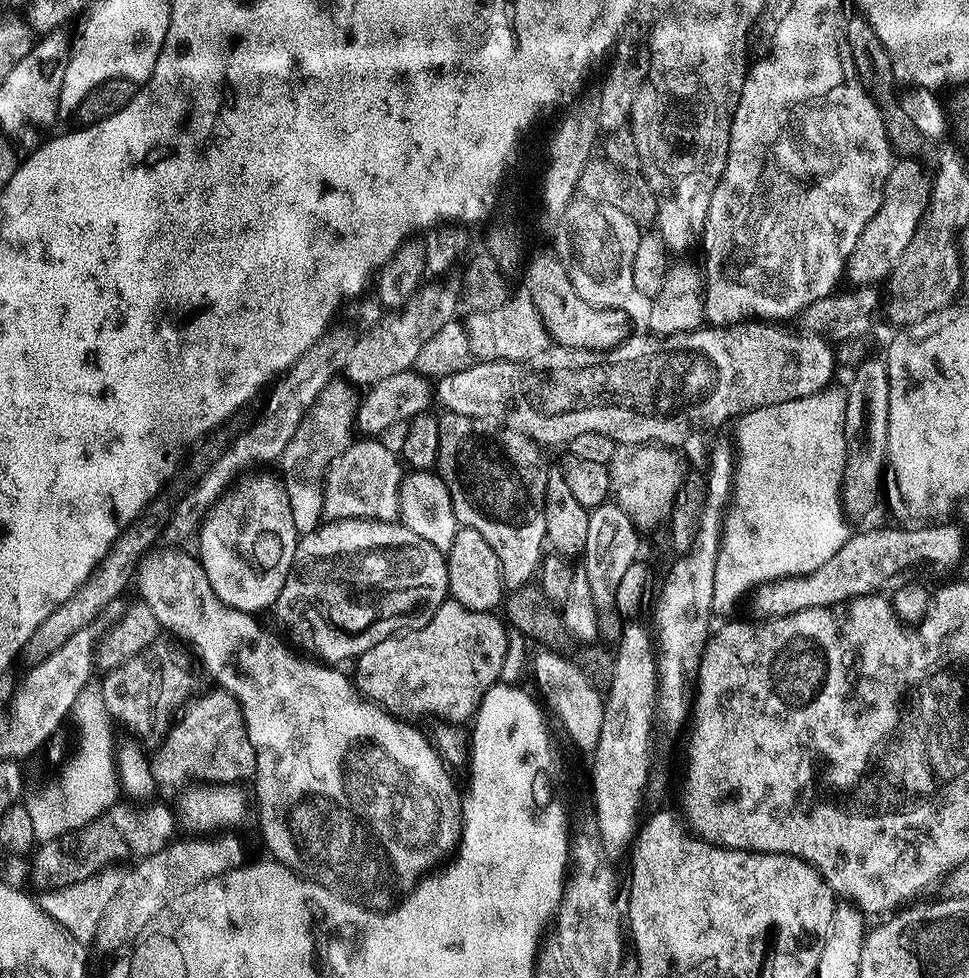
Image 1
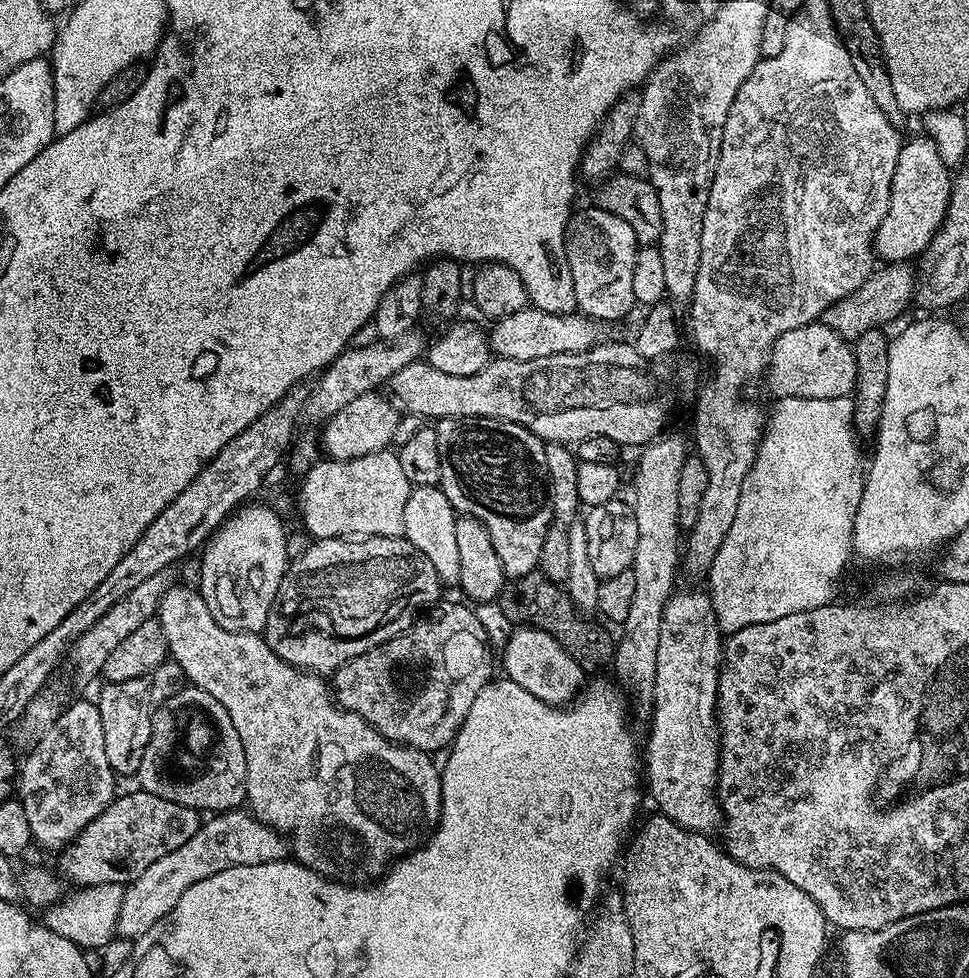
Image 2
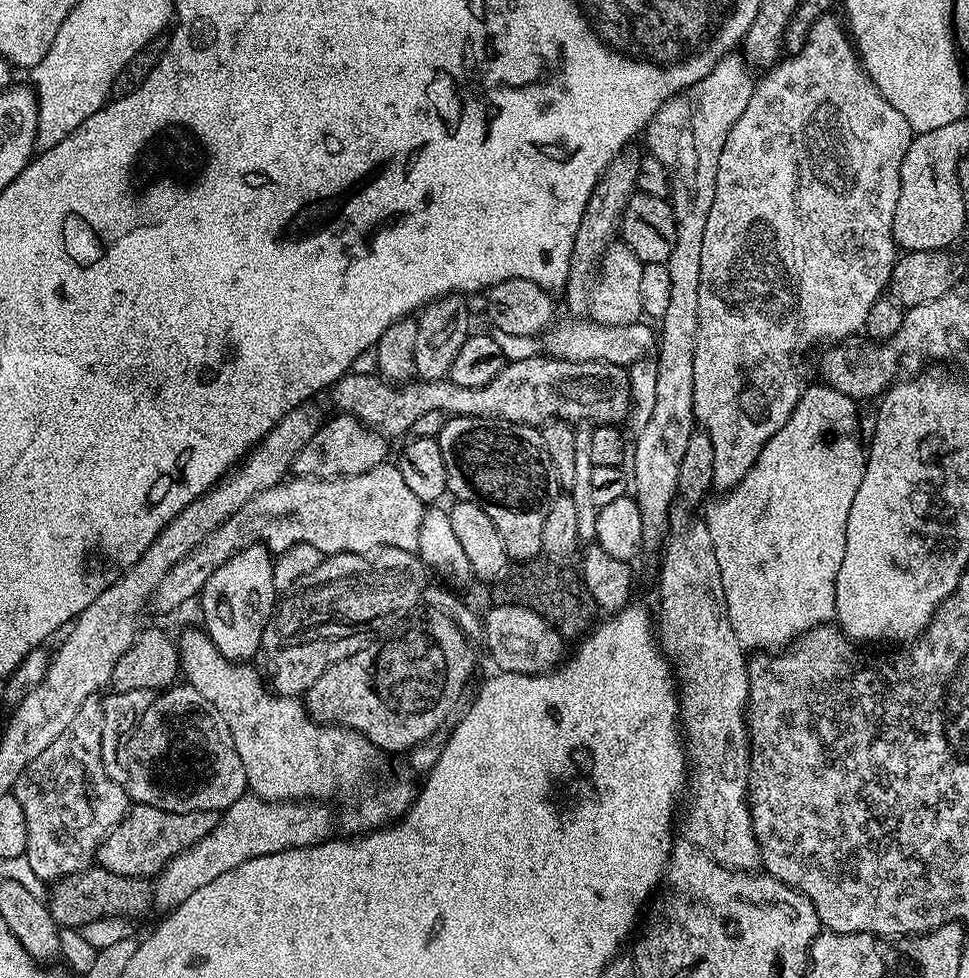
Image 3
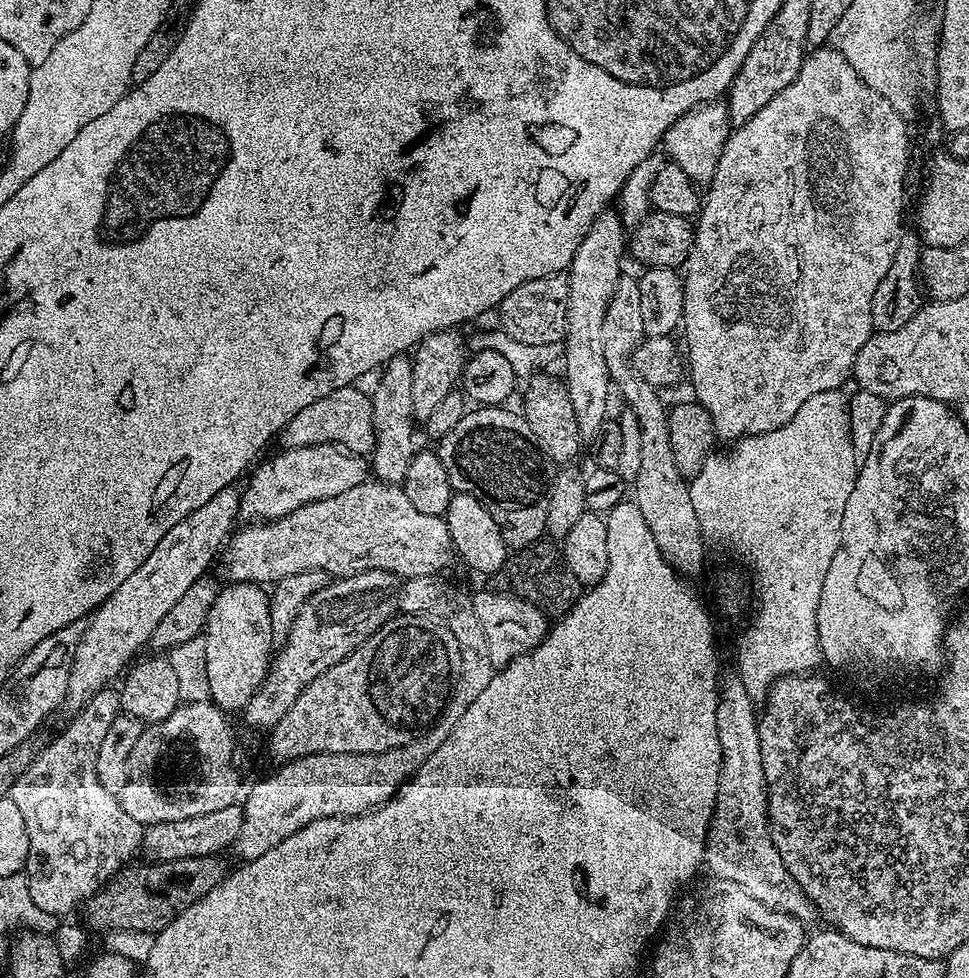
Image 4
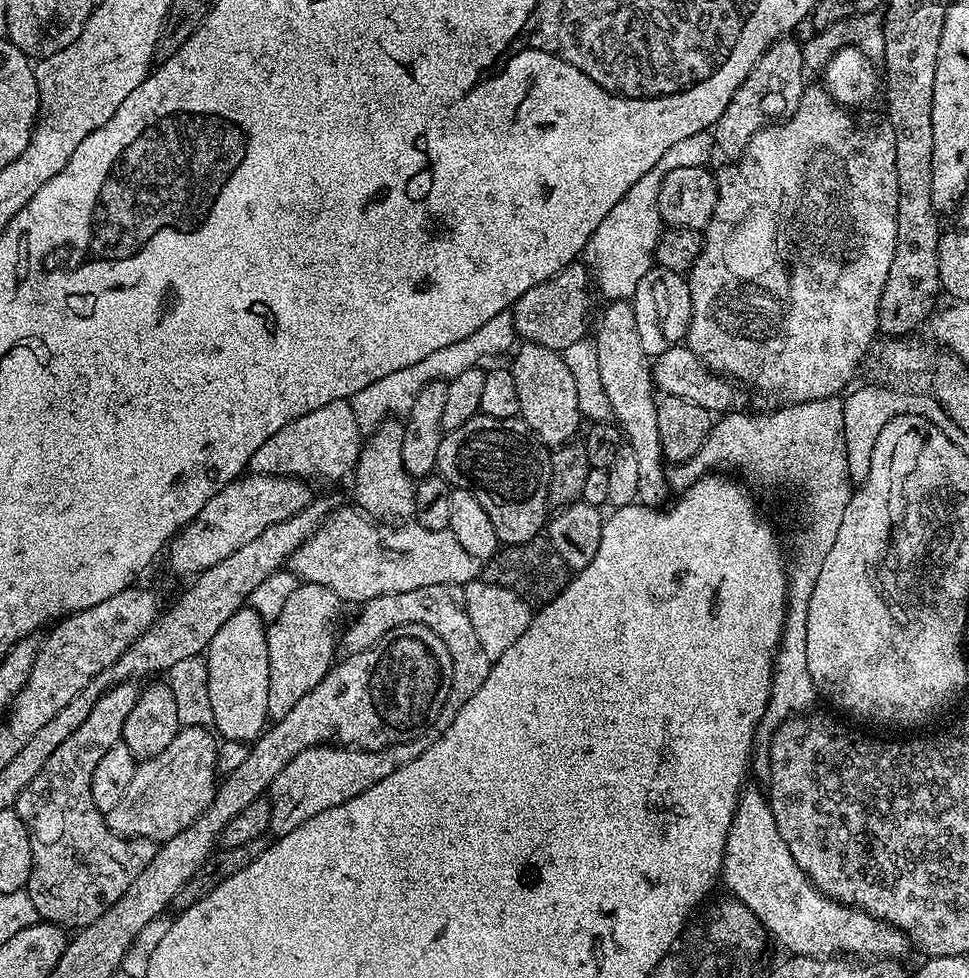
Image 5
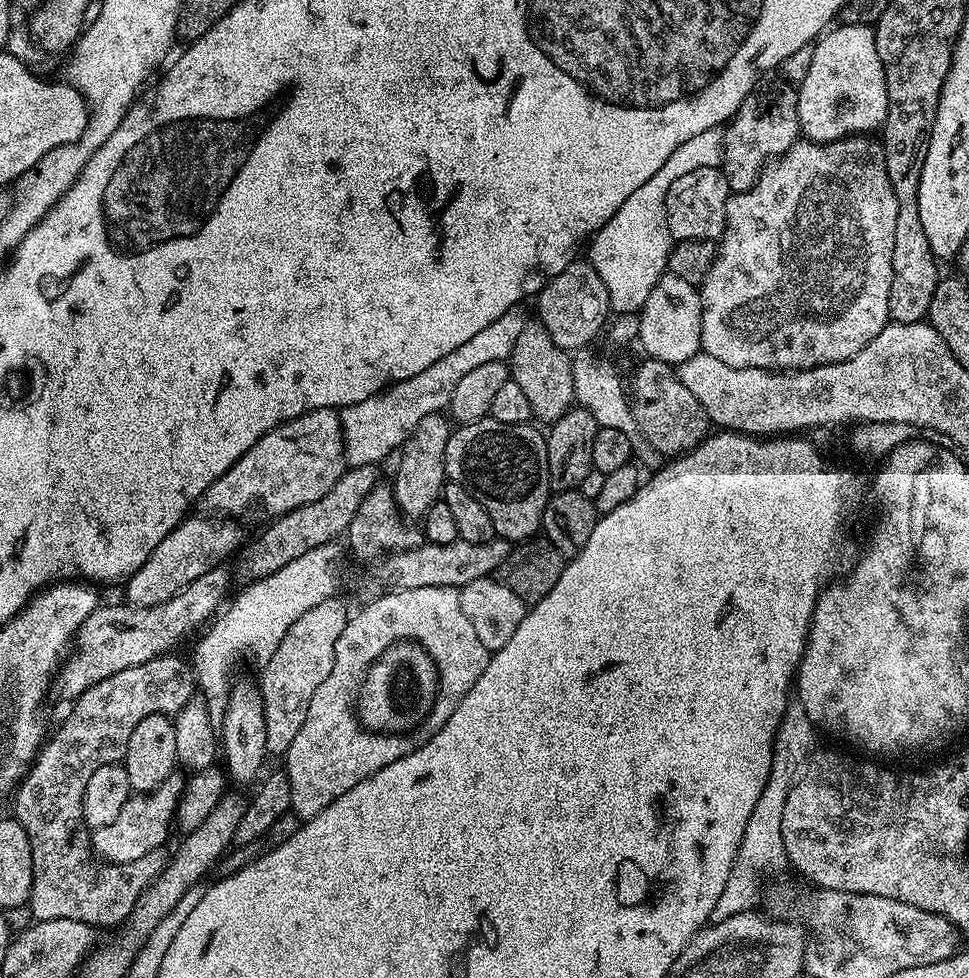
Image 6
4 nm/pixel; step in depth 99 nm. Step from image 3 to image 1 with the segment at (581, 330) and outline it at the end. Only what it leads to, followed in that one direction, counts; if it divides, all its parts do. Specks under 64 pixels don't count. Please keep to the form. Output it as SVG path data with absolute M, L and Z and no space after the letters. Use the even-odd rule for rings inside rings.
M521 294L521 296L513 295L506 302L502 302L502 306L472 310L467 314L469 315L468 320L465 319L463 321L463 325L466 330L466 334L470 338L470 350L477 361L508 361L512 356L516 356L520 359L520 361L535 360L538 354L542 354L550 347L550 337L548 331L544 328L544 323L538 314L538 310L534 306L532 297L527 294Z

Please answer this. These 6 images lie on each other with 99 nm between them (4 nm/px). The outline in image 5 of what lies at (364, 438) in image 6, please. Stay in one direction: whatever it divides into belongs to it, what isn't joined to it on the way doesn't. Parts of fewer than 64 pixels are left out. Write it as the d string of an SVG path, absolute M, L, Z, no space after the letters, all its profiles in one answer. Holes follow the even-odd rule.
M511 311L494 314L494 318L490 318L490 322L486 322L484 325L478 326L478 330L474 330L474 334L470 334L470 338L462 338L462 342L454 342L454 346L445 346L435 354L430 354L430 358L422 358L422 362L414 362L414 366L394 370L394 374L386 374L386 378L378 378L378 382L370 382L370 386L366 386L366 390L358 390L358 394L354 394L350 398L361 433L371 434L377 426L393 414L407 414L426 385L453 380L455 376L462 374L462 370L477 367L484 362L480 360L506 351L513 343L512 348L517 340Z

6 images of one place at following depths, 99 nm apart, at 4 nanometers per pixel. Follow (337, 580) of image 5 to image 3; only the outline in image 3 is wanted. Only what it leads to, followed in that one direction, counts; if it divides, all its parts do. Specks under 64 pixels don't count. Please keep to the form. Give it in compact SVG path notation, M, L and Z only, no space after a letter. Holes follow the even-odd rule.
M392 462L375 464L362 474L338 476L334 480L317 480L315 476L285 479L270 490L262 490L262 494L254 494L250 502L246 502L238 511L230 514L230 518L226 518L226 522L222 522L218 530L211 532L193 552L189 552L186 558L178 561L152 591L150 608L167 614L181 605L186 598L199 596L206 582L210 582L210 574L214 574L234 553L241 552L243 548L257 542L273 554L290 550L290 546L295 544L309 544L314 546L314 550L328 556L336 556L339 552L371 554L382 548L397 548L415 553L419 546L419 530L425 511L425 505L421 504L418 498L414 498L414 493L410 491L410 486L406 486L399 467Z

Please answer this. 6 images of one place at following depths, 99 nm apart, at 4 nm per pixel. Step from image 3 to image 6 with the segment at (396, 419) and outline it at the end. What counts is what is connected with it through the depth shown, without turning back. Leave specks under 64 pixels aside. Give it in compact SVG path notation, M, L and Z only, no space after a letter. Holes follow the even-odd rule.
M315 408L258 438L222 478L205 490L202 504L209 508L205 508L209 513L224 518L239 517L239 512L248 512L257 504L262 511L269 512L269 517L275 518L322 498L342 478L344 471L344 431L339 411Z

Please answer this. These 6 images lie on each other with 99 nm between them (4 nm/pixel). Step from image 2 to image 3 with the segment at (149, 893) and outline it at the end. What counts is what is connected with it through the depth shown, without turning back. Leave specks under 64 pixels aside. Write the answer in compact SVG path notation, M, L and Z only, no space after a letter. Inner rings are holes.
M242 795L222 812L218 826L190 850L174 857L154 880L154 904L158 909L176 908L194 890L222 878L235 868L243 869L251 860L260 862L264 856L279 856L291 848L305 848L329 839L332 812L324 802L297 802L294 800L263 800L261 796Z

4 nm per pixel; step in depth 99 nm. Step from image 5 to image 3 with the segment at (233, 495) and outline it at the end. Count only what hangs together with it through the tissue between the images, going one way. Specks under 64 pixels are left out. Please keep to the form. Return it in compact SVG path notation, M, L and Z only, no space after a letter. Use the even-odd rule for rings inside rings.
M336 414L333 420L325 419L320 429L302 446L292 464L296 476L315 476L317 480L334 480L338 476L362 474L375 464L383 464L389 459L385 437L379 432L361 424L351 414Z

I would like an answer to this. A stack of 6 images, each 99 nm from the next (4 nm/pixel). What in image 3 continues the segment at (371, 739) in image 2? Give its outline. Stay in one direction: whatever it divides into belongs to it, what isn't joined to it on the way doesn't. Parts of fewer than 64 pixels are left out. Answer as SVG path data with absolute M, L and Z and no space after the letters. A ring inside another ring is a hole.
M192 627L188 631L182 633L178 637L178 647L180 649L180 670L183 679L191 685L194 690L202 694L207 701L212 702L214 706L221 711L222 717L230 726L230 733L234 738L235 749L242 760L242 766L245 767L245 774L248 778L247 787L250 789L251 795L261 796L263 800L294 800L297 802L333 802L337 800L340 803L340 808L344 811L344 820L352 828L357 828L355 831L360 834L375 832L378 828L386 828L390 824L397 823L408 813L414 799L414 784L408 780L395 780L390 773L384 769L385 757L380 749L374 747L370 741L362 734L358 734L352 728L343 726L329 726L327 724L318 724L308 714L307 707L297 697L294 696L277 696L275 692L266 687L266 680L259 676L248 662L233 662L227 660L218 650L218 646L214 646L214 642L208 637L207 631L201 630L199 627Z

